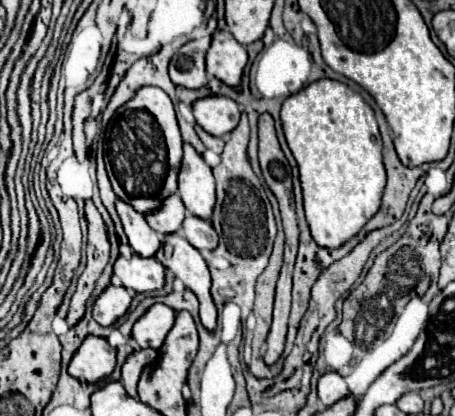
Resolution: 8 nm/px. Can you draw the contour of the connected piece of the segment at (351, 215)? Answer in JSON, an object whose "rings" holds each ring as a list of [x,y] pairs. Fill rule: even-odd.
{"rings":[[[320,78],[282,102],[280,120],[288,148],[298,162],[312,238],[318,246],[338,248],[380,208],[386,172],[374,112],[348,84]]]}

